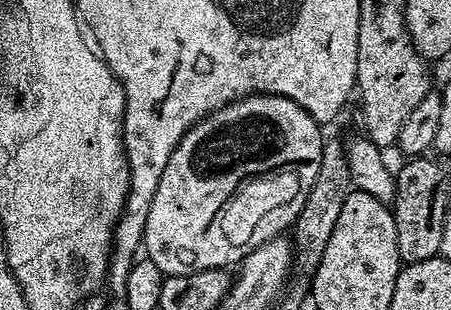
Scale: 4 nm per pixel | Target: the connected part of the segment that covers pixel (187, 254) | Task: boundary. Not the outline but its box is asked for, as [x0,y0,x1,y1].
[142,94,325,274]

